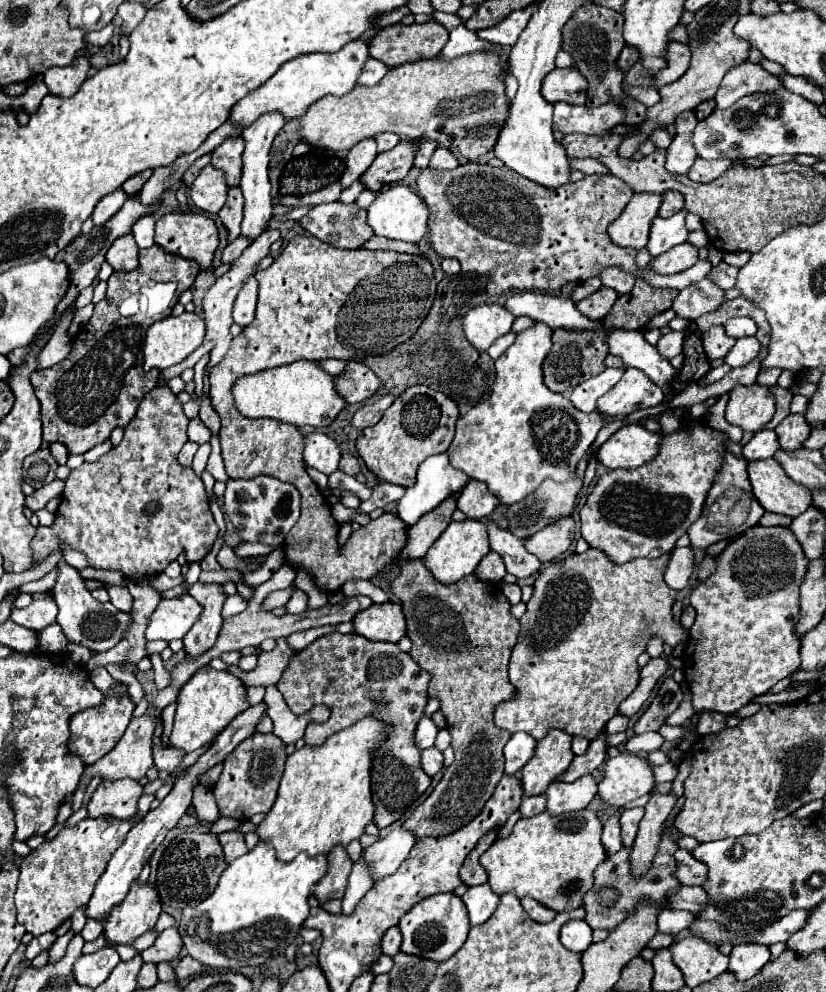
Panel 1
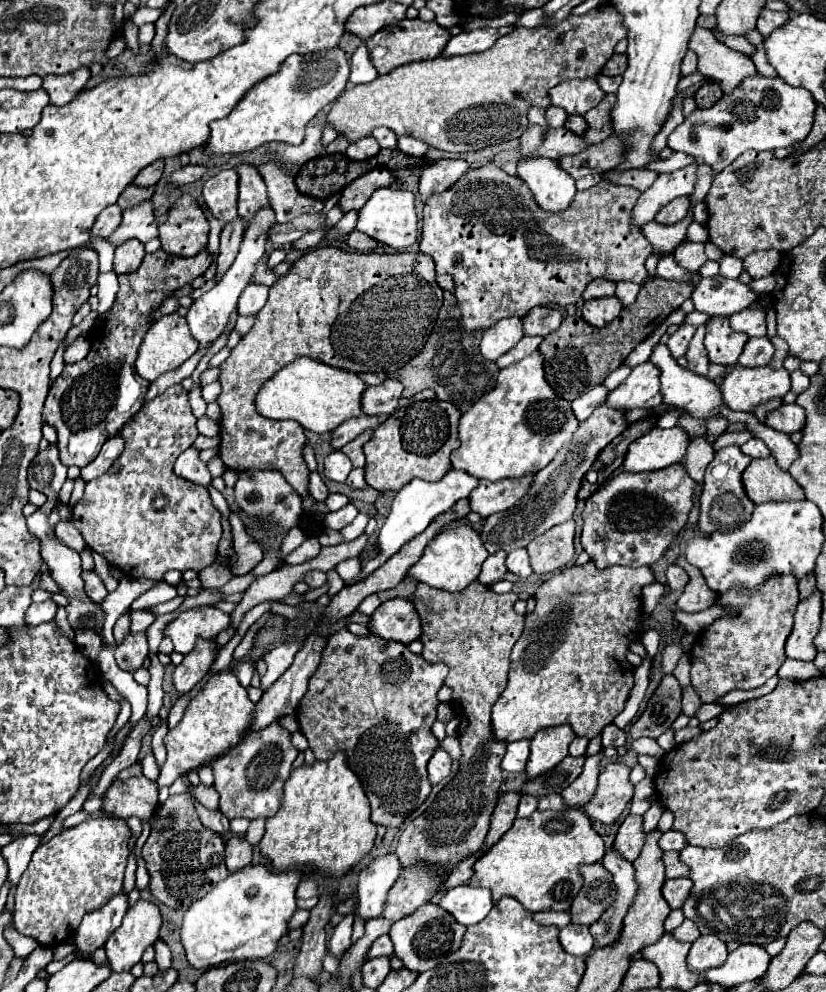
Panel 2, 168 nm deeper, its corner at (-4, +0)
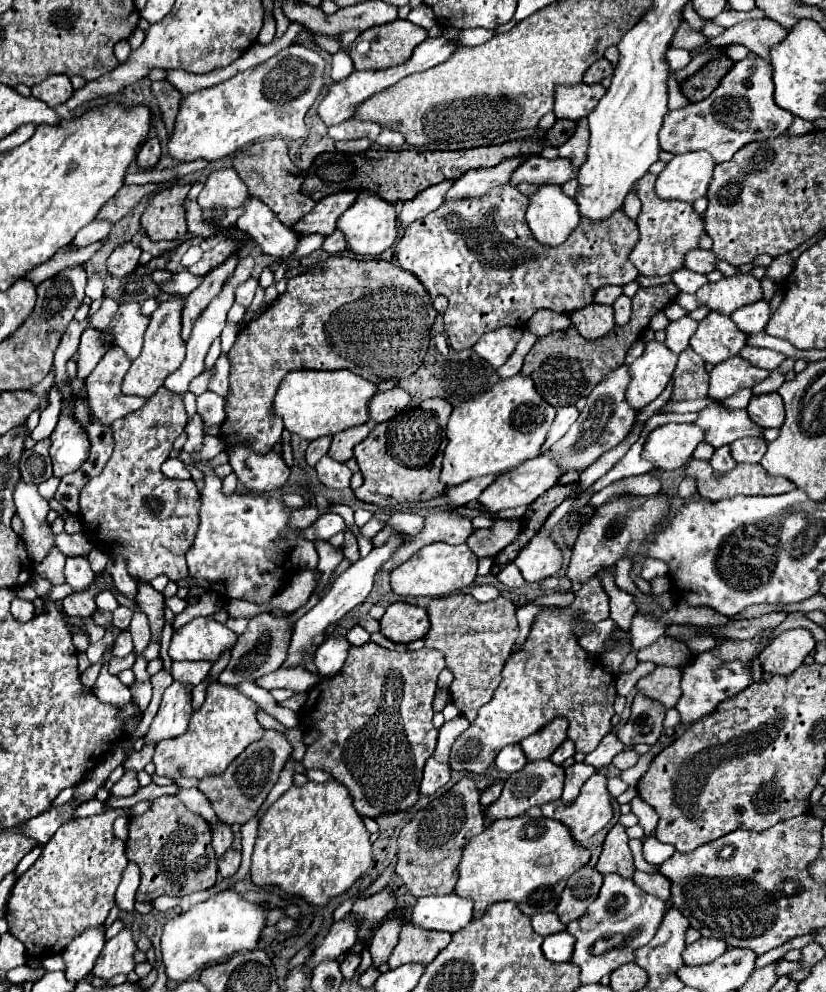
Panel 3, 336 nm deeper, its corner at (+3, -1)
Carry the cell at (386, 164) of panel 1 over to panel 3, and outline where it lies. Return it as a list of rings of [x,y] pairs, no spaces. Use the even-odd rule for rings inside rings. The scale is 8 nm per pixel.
[[[339,192],[339,194],[331,194],[323,200],[319,200],[317,206],[293,226],[293,230],[299,236],[309,236],[309,234],[327,236],[327,234],[331,234],[335,230],[337,218],[355,202],[355,198],[357,198],[355,192]]]

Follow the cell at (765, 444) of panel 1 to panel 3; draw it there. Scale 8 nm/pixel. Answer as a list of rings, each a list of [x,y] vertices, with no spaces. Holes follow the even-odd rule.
[[[739,438],[731,444],[731,454],[735,462],[761,462],[767,452],[767,442],[763,438]]]

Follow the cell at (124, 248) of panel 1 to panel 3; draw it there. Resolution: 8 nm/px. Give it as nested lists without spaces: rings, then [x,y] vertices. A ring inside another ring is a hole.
[[[127,242],[127,246],[119,246],[119,250],[113,250],[111,258],[107,260],[109,274],[117,278],[131,274],[139,266],[139,256],[141,256],[141,248],[133,246],[131,242]]]

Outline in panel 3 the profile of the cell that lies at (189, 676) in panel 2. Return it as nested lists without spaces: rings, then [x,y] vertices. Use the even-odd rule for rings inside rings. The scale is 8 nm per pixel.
[[[173,682],[163,694],[159,712],[153,718],[153,724],[149,726],[149,732],[145,734],[143,742],[159,744],[161,740],[185,734],[191,714],[191,696],[185,692],[185,686],[181,682]]]

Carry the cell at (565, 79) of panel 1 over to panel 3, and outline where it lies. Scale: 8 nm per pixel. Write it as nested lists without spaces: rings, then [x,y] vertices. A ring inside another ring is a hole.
[[[577,84],[563,86],[555,92],[555,116],[567,120],[581,120],[589,116],[589,112],[603,98],[607,88],[603,84]]]

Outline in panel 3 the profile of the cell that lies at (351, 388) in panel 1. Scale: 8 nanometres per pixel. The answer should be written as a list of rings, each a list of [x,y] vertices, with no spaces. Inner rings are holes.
[[[395,386],[393,390],[387,392],[377,392],[375,398],[371,398],[371,418],[379,424],[395,414],[399,414],[403,408],[407,408],[411,402],[411,396],[407,390]]]

